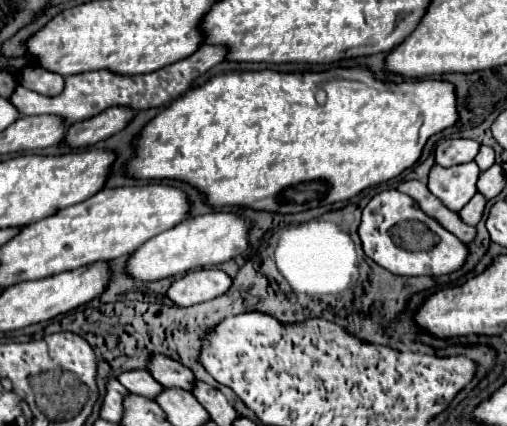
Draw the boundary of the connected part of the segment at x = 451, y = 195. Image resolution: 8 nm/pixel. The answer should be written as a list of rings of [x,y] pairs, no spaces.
[[[465,163],[455,167],[435,165],[429,173],[429,191],[441,199],[451,211],[463,209],[463,205],[477,193],[477,163]]]

